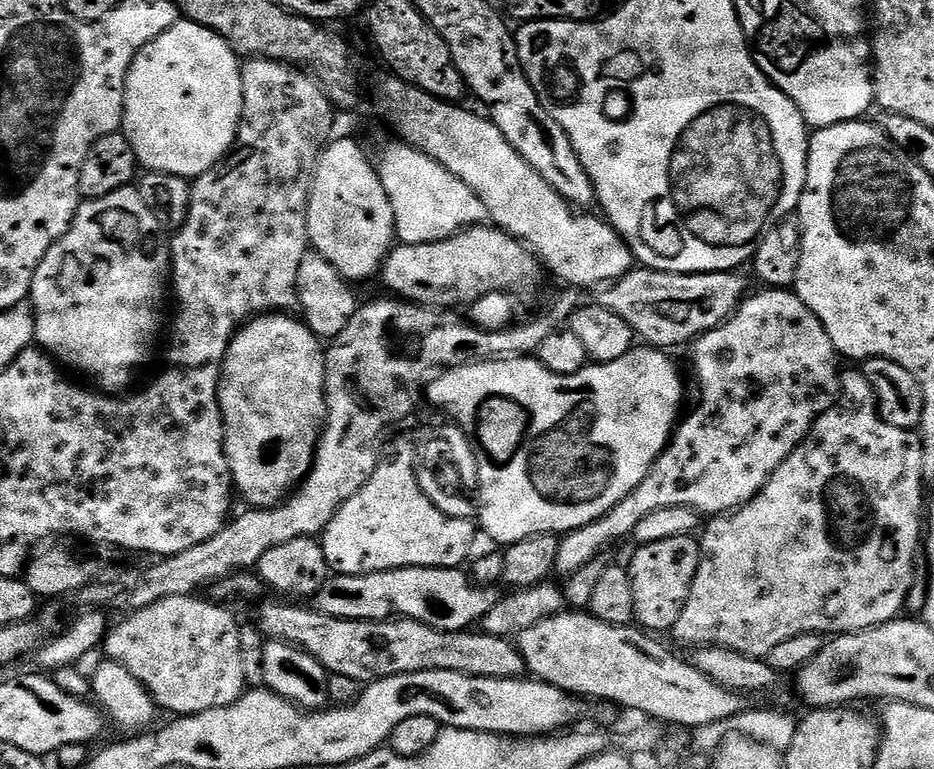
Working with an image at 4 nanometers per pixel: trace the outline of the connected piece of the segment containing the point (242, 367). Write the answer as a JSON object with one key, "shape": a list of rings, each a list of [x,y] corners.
{"shape":[[[292,314],[253,316],[229,342],[220,371],[218,395],[224,419],[224,453],[232,471],[235,491],[244,495],[248,503],[245,505],[272,508],[282,504],[307,478],[326,423],[324,354],[320,337],[304,325],[303,319]]]}

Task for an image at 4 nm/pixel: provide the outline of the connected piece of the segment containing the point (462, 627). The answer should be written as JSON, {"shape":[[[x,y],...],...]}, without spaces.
{"shape":[[[395,568],[361,576],[333,575],[320,587],[314,597],[317,612],[330,618],[343,620],[391,620],[397,616],[405,620],[417,620],[443,632],[466,632],[479,625],[490,614],[494,602],[502,595],[499,587],[483,588],[473,582],[471,575],[460,568]]]}

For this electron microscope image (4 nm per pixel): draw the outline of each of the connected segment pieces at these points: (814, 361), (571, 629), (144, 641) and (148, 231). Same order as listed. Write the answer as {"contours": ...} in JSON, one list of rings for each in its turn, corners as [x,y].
{"contours":[[[[765,287],[760,291],[764,292],[754,293],[755,291],[753,291],[751,294],[745,295],[728,321],[720,324],[714,330],[702,334],[697,340],[692,341],[690,345],[690,351],[692,351],[692,372],[696,375],[696,392],[700,395],[696,400],[696,409],[689,416],[687,413],[677,423],[676,430],[672,433],[672,439],[669,440],[664,448],[664,453],[656,459],[654,466],[646,474],[646,478],[642,478],[640,485],[629,496],[622,498],[622,502],[618,502],[618,506],[611,508],[602,518],[598,518],[581,528],[576,528],[561,539],[558,546],[558,558],[556,559],[556,572],[559,575],[562,574],[561,577],[573,576],[575,572],[582,570],[582,566],[593,563],[597,559],[596,555],[599,552],[606,551],[615,540],[620,540],[623,536],[631,537],[636,531],[638,522],[642,522],[642,518],[654,514],[654,510],[666,510],[666,506],[680,506],[693,508],[695,512],[699,512],[708,518],[723,516],[729,512],[736,511],[737,508],[742,507],[746,502],[750,502],[750,498],[754,498],[759,494],[762,486],[766,486],[766,482],[774,474],[774,470],[778,470],[778,466],[782,466],[782,462],[786,462],[786,458],[790,458],[790,454],[794,454],[794,450],[806,438],[806,434],[812,429],[816,419],[826,410],[830,410],[830,406],[836,403],[838,395],[838,367],[836,368],[836,360],[838,361],[838,353],[830,342],[830,334],[826,334],[820,319],[808,309],[806,302],[802,302],[795,291],[770,287]]],[[[565,610],[546,622],[538,622],[538,626],[530,626],[530,630],[522,630],[518,647],[525,669],[535,679],[558,686],[563,692],[571,692],[577,698],[604,700],[600,702],[621,709],[633,708],[641,712],[644,718],[651,718],[664,726],[677,724],[680,728],[693,730],[708,723],[733,718],[745,711],[745,697],[741,693],[726,690],[718,686],[718,682],[710,682],[710,678],[706,678],[706,674],[699,672],[691,662],[679,660],[670,649],[663,648],[656,640],[659,639],[645,634],[639,627],[602,622],[588,610]]],[[[195,595],[162,598],[145,608],[129,611],[128,620],[113,623],[105,636],[102,652],[107,659],[120,663],[145,687],[157,709],[164,708],[173,717],[198,714],[202,710],[225,708],[246,691],[242,670],[241,625],[219,603],[196,600]]],[[[129,186],[122,190],[114,190],[114,194],[106,194],[97,200],[84,200],[80,205],[80,209],[77,210],[71,226],[66,230],[66,234],[57,244],[50,246],[46,258],[42,258],[42,262],[34,274],[30,305],[32,304],[33,309],[31,308],[31,311],[34,313],[35,343],[65,369],[73,368],[74,371],[81,372],[84,376],[89,376],[93,380],[91,383],[97,389],[103,390],[108,394],[119,393],[131,382],[132,375],[136,372],[136,367],[139,364],[146,363],[152,356],[152,343],[159,338],[160,327],[163,324],[165,327],[166,324],[166,316],[164,320],[164,312],[160,307],[164,304],[164,292],[166,296],[169,288],[170,244],[166,239],[165,229],[161,228],[158,218],[154,218],[150,206],[146,206],[146,202],[142,202],[142,194],[139,187]]]]}

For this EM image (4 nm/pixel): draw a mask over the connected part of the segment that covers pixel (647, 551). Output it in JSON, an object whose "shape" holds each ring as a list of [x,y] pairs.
{"shape":[[[695,535],[675,536],[662,538],[662,542],[641,544],[635,550],[637,552],[633,554],[632,561],[627,561],[626,564],[630,586],[634,590],[635,623],[652,634],[671,633],[672,627],[678,622],[678,614],[682,614],[682,606],[686,606],[686,598],[690,598],[690,586],[694,586],[694,574],[698,574],[700,541]]]}

